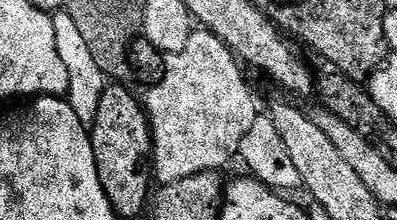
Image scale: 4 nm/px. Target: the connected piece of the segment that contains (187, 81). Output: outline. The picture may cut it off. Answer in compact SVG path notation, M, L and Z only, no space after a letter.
M195 30L190 43L179 55L169 60L164 81L153 84L144 95L144 106L149 114L156 148L156 171L166 181L190 178L206 172L221 172L239 154L254 126L260 123L258 99L246 80L243 64L233 51L211 31Z

